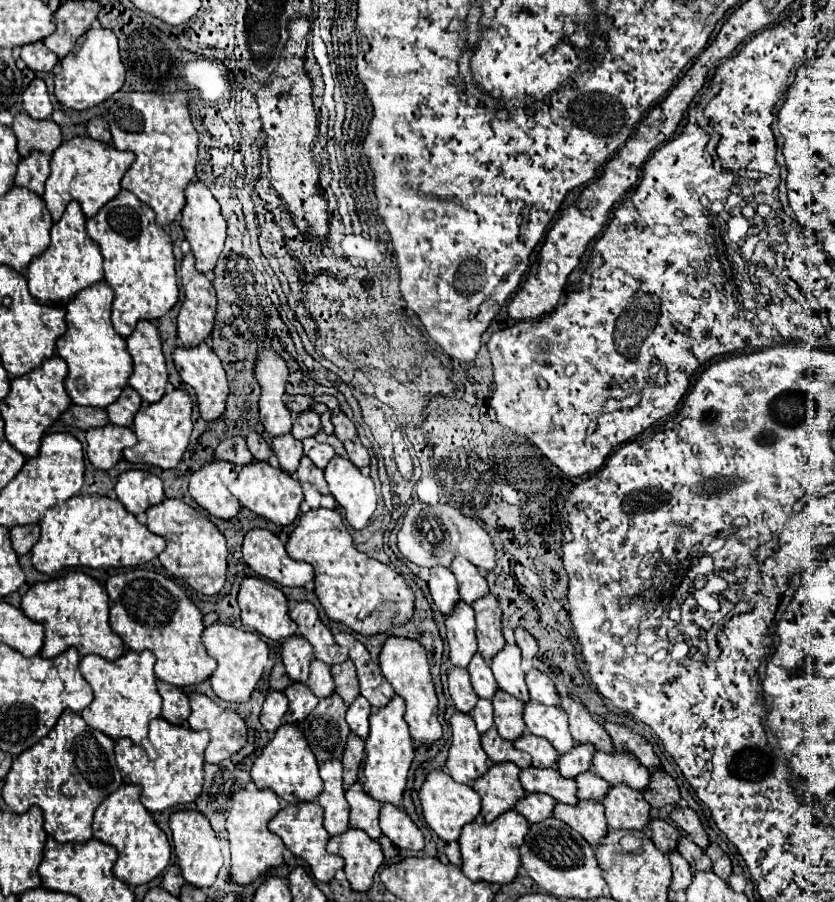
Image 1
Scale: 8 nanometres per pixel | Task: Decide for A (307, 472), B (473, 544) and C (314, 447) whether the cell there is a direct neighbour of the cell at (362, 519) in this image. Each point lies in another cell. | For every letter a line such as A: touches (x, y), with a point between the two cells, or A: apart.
A: touches (326, 482)
B: apart
C: touches (328, 462)

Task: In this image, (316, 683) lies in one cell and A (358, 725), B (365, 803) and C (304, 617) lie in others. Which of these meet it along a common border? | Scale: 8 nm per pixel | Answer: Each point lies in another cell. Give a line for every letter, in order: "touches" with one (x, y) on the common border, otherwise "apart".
A: apart
B: apart
C: touches (323, 662)

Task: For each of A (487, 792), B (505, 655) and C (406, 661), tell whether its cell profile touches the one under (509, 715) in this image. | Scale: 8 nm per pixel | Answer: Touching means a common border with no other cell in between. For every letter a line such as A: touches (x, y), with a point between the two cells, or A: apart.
A: apart
B: touches (512, 696)
C: apart

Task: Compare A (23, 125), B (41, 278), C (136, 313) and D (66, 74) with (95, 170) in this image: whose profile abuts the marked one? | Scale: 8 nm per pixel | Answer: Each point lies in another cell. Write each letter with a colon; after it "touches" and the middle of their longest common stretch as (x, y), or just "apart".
A: touches (56, 148)
B: touches (67, 205)
C: touches (105, 204)
D: apart

